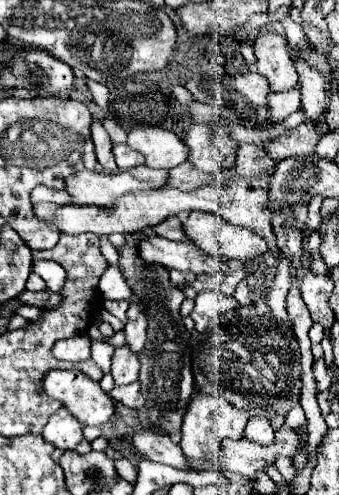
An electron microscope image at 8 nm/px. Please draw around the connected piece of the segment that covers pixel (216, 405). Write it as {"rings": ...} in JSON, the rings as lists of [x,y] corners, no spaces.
{"rings":[[[195,388],[191,394],[187,412],[183,416],[183,426],[181,426],[181,442],[179,444],[183,448],[183,454],[187,458],[205,460],[209,466],[219,468],[219,464],[215,464],[215,452],[219,452],[219,444],[225,438],[231,438],[231,440],[243,438],[243,430],[245,430],[247,420],[249,420],[247,410],[235,408],[223,396],[203,394],[199,388]]]}

